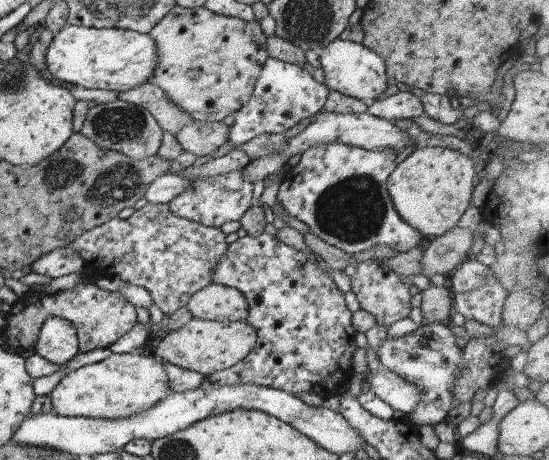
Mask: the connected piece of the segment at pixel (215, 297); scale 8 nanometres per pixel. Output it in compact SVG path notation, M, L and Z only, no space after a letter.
M214 283L195 293L186 309L189 309L192 318L218 323L244 321L248 317L243 295L233 287Z

